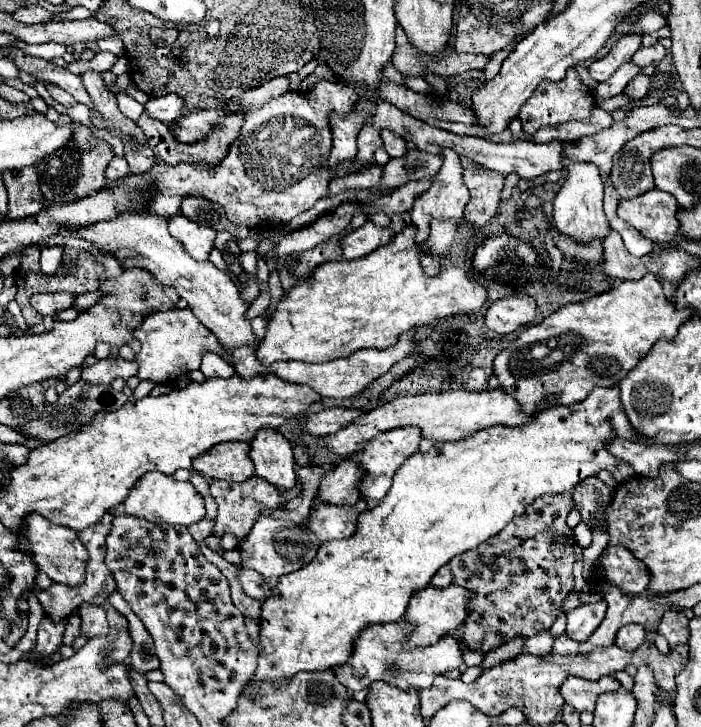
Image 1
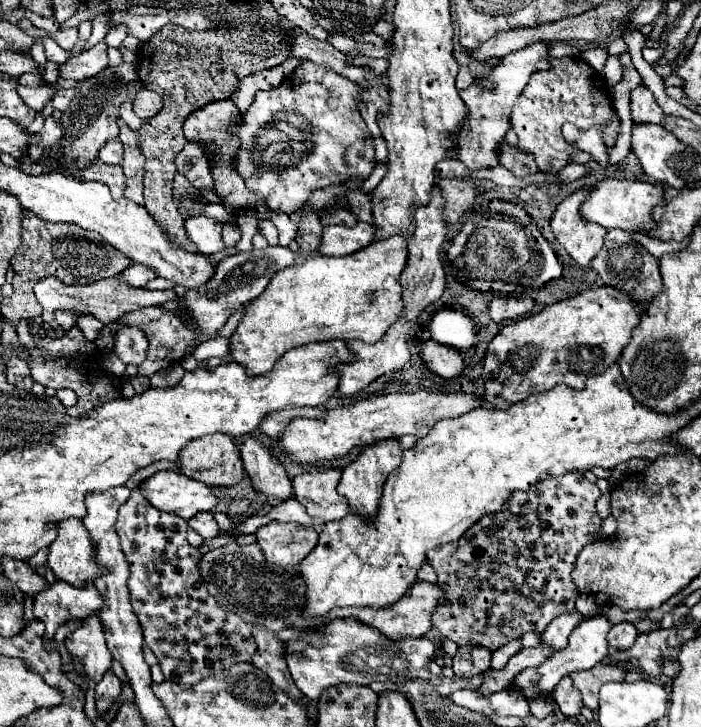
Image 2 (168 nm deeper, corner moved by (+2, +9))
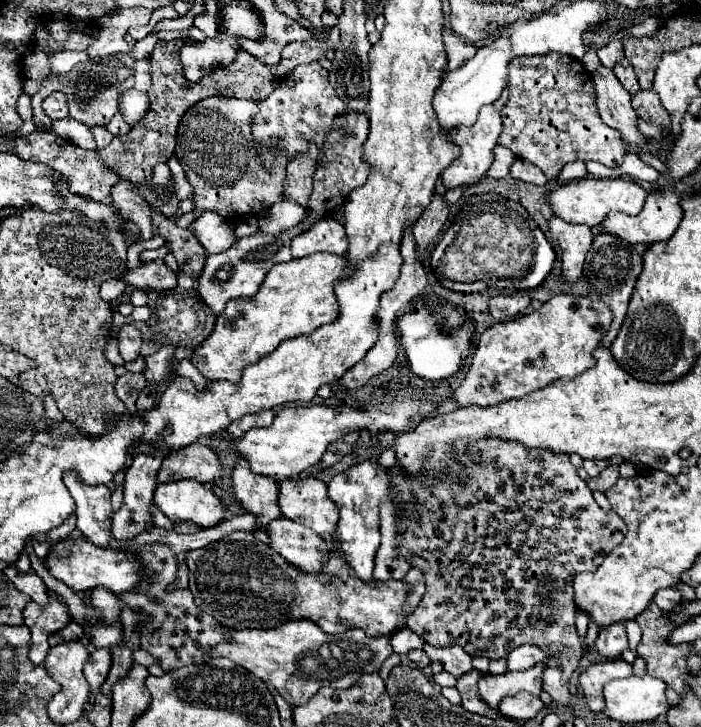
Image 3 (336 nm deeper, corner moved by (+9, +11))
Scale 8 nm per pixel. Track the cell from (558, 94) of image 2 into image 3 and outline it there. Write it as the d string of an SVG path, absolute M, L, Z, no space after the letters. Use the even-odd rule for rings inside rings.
M548 53L542 57L518 57L510 65L510 85L508 101L502 109L502 133L498 145L510 149L516 157L526 159L540 167L550 181L556 181L562 167L570 161L598 161L606 167L618 167L628 151L616 129L610 129L598 113L596 107L596 89L590 75L584 71L584 65L562 53Z

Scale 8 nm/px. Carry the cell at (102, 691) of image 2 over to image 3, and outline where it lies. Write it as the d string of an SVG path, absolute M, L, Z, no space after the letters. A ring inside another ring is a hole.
M92 649L90 651L90 659L84 665L84 675L86 675L86 679L88 679L94 693L104 683L106 675L110 671L110 663L112 663L110 649Z

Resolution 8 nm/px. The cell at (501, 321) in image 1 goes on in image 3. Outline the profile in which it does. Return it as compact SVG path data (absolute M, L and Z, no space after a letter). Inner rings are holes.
M512 293L512 295L496 295L490 299L490 315L496 321L510 321L518 317L526 307L530 305L530 295L528 293Z

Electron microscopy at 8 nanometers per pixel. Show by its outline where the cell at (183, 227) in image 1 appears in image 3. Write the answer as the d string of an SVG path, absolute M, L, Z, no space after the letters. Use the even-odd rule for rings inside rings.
M202 213L198 219L194 219L194 227L198 241L210 255L230 249L230 245L236 241L234 229L230 229L228 221L218 213Z

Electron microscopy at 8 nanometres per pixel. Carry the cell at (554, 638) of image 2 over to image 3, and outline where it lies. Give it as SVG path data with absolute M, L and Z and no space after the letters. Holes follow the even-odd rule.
M522 645L508 655L508 659L506 659L508 671L526 671L538 663L544 663L546 657L548 657L546 651L536 649L534 645Z

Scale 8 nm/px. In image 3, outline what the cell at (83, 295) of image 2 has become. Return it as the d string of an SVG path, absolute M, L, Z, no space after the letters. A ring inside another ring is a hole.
M152 261L146 265L140 265L138 269L124 275L128 285L138 289L152 289L152 291L168 291L176 287L176 277L170 267L166 267L164 261Z

